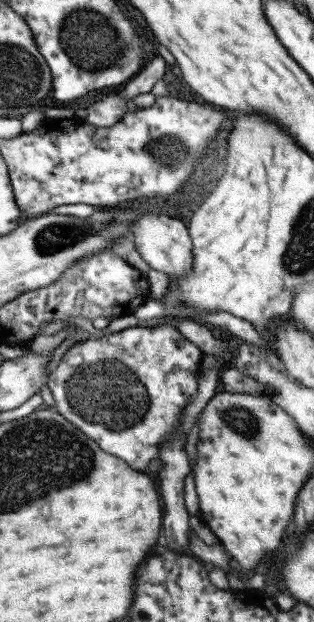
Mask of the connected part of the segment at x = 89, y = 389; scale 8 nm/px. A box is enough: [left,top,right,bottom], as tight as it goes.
[47,322,204,470]

